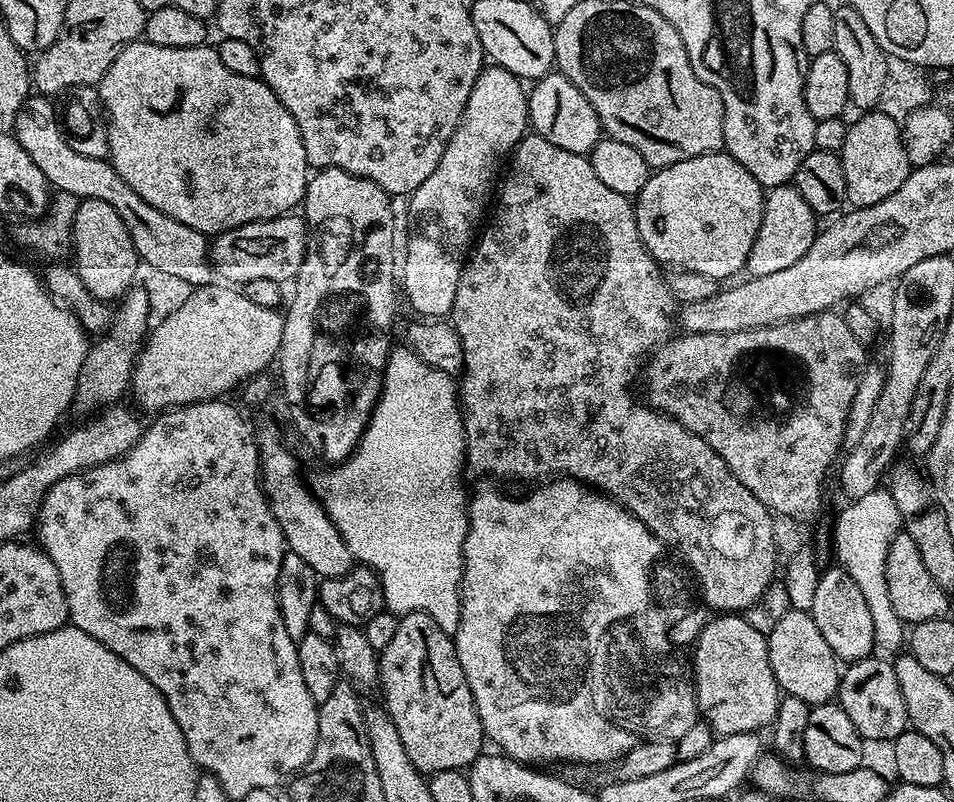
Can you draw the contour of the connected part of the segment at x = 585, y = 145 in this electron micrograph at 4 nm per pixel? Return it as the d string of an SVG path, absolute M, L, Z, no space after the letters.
M558 70L549 72L531 85L528 92L528 122L535 135L546 138L546 142L554 142L554 146L562 146L562 150L570 150L579 156L591 153L592 147L602 138L600 119L594 106L590 106L590 102L586 102L586 94L582 94L582 90L578 90L578 86L574 86L574 82L570 82Z

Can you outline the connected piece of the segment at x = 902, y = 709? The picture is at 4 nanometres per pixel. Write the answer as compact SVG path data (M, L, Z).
M873 654L853 660L843 669L840 677L838 703L846 710L854 730L866 739L897 740L903 732L909 731L906 714L906 698L902 698L902 686L898 686L898 674L894 674L894 663L880 654Z

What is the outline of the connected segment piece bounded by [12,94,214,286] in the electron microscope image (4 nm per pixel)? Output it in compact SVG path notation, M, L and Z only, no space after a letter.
M43 94L29 95L18 110L18 116L12 127L12 132L17 142L22 146L22 150L26 150L26 154L30 154L34 166L38 166L38 170L42 170L49 185L56 192L65 192L76 197L77 201L101 200L114 206L118 218L122 218L122 222L126 222L126 230L130 230L130 238L143 263L154 266L155 269L162 270L163 273L184 278L193 286L213 283L214 269L210 259L209 237L198 230L190 230L190 226L182 226L182 222L174 222L174 218L170 218L170 214L162 214L162 210L154 210L154 206L150 206L150 202L142 202L142 198L138 198L138 194L134 194L134 190L130 190L130 186L126 186L126 182L122 182L122 174L118 174L107 159L99 160L96 156L83 156L78 149L71 148L68 145L69 137L58 119L57 105L55 108L52 103L53 101Z

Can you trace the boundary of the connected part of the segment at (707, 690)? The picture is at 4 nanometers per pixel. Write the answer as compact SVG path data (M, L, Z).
M720 614L700 632L696 640L696 649L692 652L690 667L696 686L696 704L700 708L703 723L712 727L717 737L730 734L759 733L760 728L767 729L775 720L780 705L781 691L774 678L774 670L770 670L768 657L768 638L762 631L740 614Z

